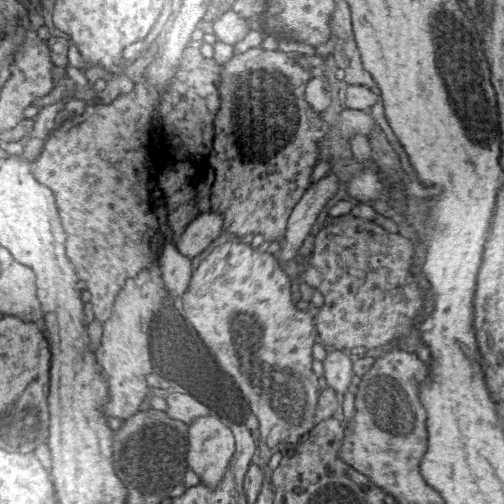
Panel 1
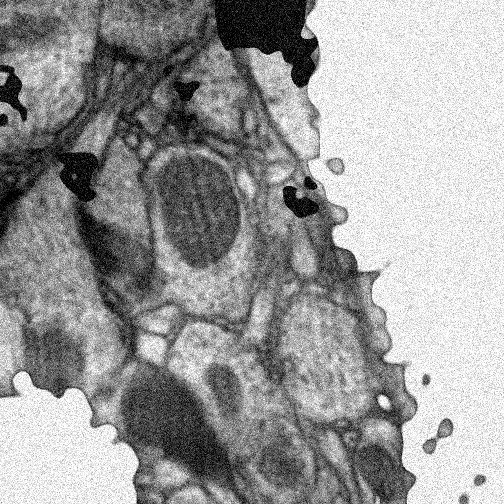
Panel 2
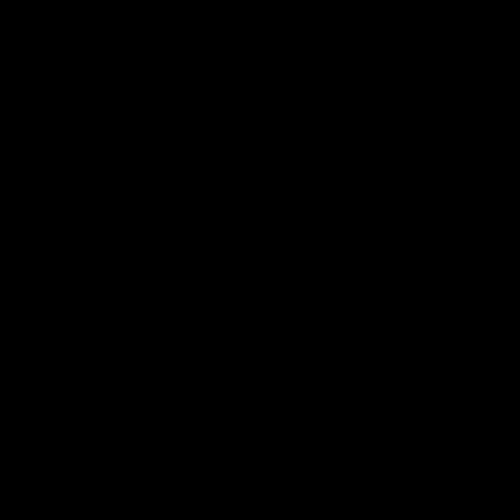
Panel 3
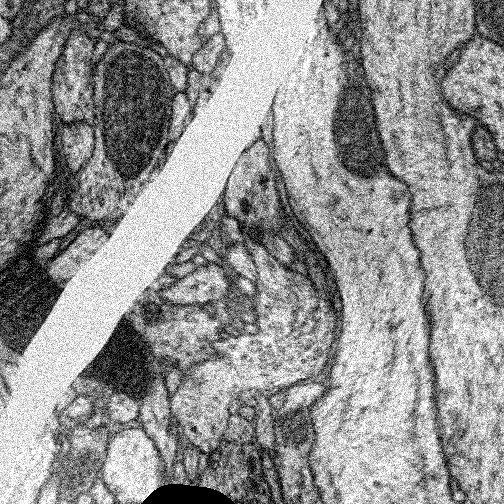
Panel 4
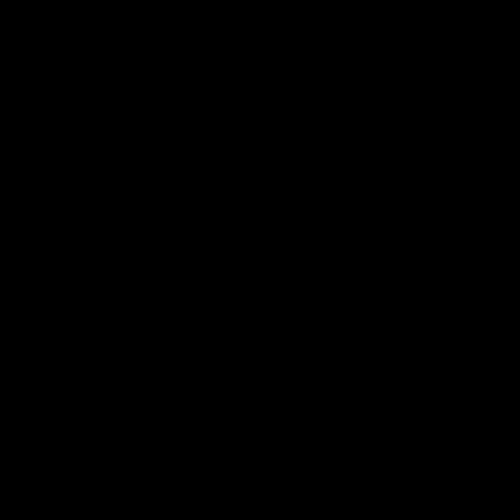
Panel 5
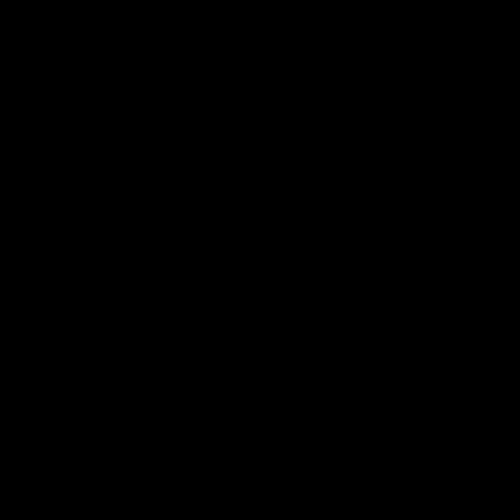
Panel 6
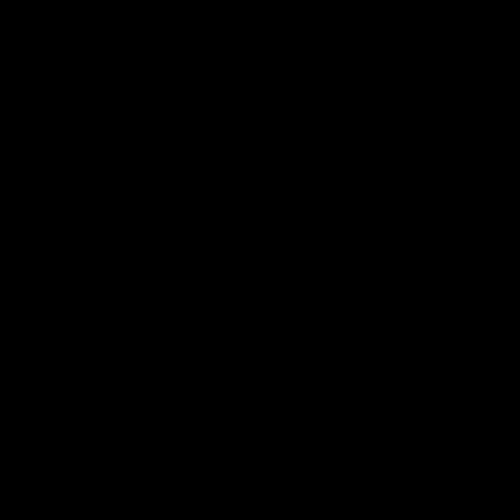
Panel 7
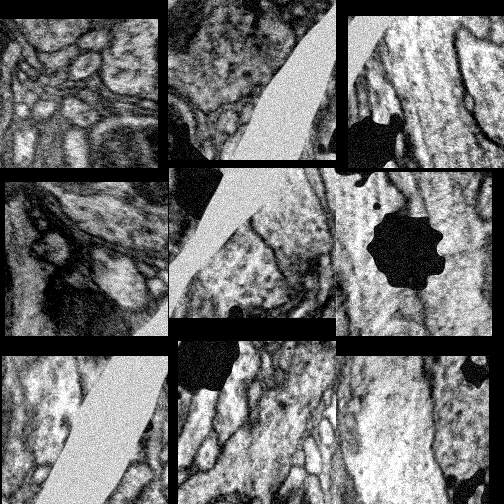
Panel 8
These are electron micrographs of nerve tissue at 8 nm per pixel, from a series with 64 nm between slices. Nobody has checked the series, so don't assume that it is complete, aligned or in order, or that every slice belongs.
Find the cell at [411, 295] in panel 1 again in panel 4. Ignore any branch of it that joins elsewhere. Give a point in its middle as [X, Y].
[289, 356]

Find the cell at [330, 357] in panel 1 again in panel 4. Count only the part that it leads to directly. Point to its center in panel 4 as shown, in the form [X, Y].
[265, 435]

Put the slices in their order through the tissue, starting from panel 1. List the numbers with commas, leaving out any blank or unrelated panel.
1, 2, 4, 8

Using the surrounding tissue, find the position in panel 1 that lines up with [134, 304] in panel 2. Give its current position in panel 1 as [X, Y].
[177, 208]

